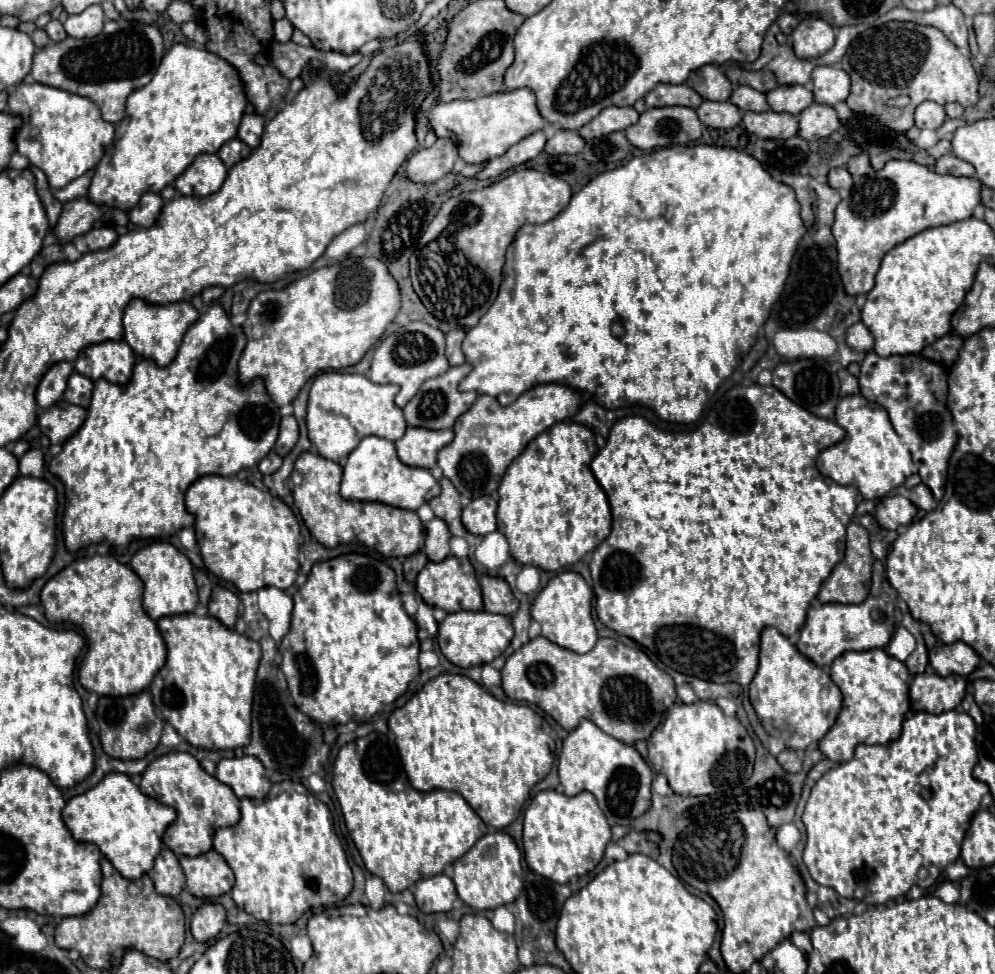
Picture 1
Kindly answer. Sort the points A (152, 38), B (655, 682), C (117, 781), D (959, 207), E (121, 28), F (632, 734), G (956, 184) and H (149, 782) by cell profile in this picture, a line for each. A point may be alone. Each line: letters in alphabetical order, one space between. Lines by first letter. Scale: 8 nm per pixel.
A E
B F
C
D G
H

